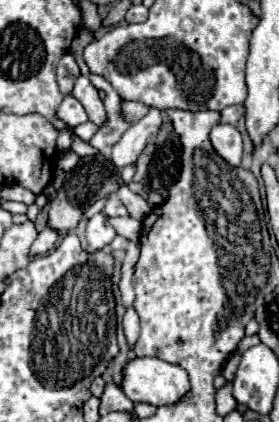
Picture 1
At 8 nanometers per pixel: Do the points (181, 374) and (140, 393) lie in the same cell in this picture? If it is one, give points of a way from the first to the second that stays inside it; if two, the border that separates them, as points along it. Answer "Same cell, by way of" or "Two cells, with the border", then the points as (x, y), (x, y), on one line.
Same cell, by way of (170, 371)

